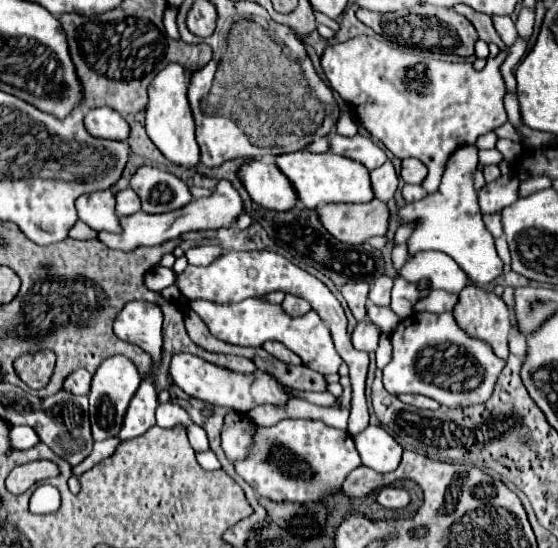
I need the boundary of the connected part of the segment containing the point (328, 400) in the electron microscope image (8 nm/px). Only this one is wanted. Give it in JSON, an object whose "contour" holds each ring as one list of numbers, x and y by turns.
{"contour":[[295,391,295,397,299,399,307,399,315,405,325,405,325,407,339,407,339,401,337,397,333,397,329,391,325,393,305,393,305,391]]}

